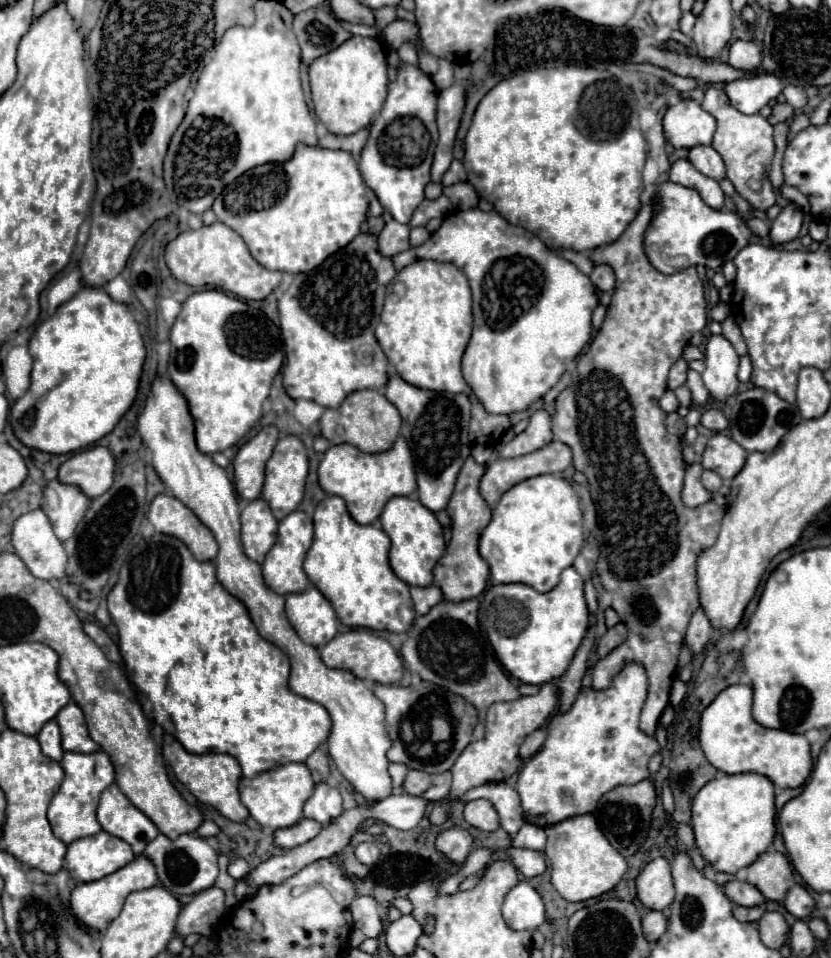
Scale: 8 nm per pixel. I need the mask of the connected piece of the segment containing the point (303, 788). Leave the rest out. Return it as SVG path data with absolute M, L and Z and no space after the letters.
M284 764L276 770L268 770L258 774L256 778L242 778L240 780L240 798L242 804L248 808L250 816L260 824L268 826L272 830L278 828L290 828L298 824L302 818L302 806L304 802L314 794L314 780L306 764Z

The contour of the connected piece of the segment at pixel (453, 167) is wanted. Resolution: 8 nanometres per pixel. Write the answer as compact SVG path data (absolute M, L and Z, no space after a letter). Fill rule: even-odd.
M454 160L450 164L450 168L448 168L448 172L444 174L442 184L450 186L450 184L456 184L456 182L464 182L464 180L466 180L466 170L464 170L464 166L458 160Z

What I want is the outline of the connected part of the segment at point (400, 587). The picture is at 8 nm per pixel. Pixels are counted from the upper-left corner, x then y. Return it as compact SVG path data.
M326 496L314 512L314 540L304 560L304 572L310 578L310 582L328 598L332 608L336 610L336 616L342 624L352 628L370 628L370 630L388 630L402 634L410 628L416 610L410 598L410 586L404 584L390 568L388 564L388 550L390 550L390 538L386 532L382 532L376 526L360 526L352 520L352 516L346 510L346 504L340 496Z

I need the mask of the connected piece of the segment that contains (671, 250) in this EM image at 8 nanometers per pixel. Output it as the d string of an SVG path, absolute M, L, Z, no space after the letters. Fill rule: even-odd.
M664 182L656 186L656 212L644 234L644 250L650 264L662 274L676 274L688 266L720 268L732 260L750 240L752 232L738 212L712 210L702 202L696 190L682 184Z

